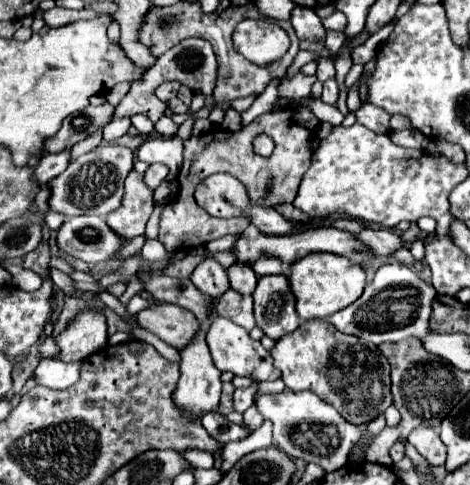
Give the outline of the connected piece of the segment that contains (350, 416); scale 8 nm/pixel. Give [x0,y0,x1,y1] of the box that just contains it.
[272,319,392,423]

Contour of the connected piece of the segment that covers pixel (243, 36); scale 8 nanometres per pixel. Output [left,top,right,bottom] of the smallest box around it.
[232,18,290,65]

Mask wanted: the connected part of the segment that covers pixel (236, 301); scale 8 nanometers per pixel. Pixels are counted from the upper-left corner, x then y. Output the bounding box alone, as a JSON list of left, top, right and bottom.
[216,289,256,331]

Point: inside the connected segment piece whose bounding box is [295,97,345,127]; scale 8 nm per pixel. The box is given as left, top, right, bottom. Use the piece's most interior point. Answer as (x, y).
(326, 113)

